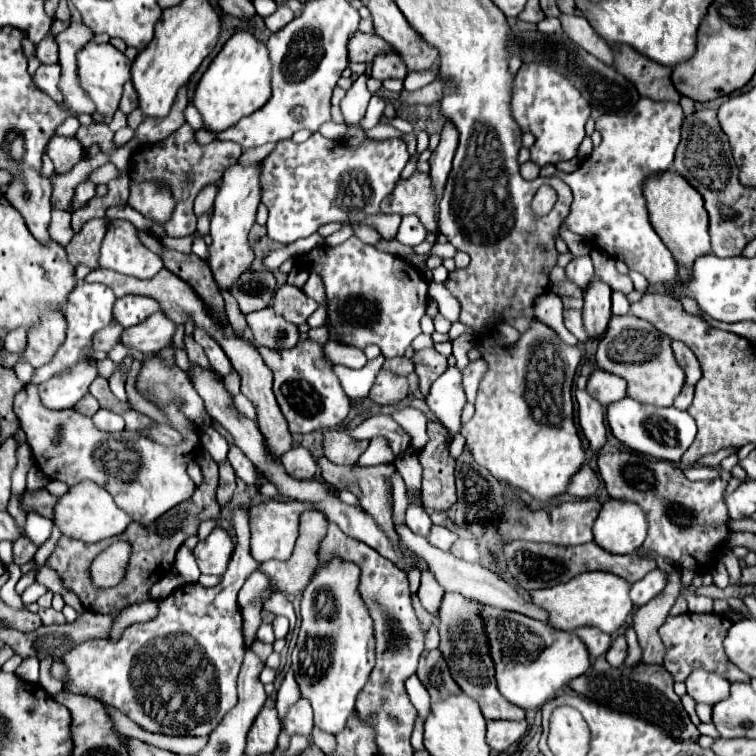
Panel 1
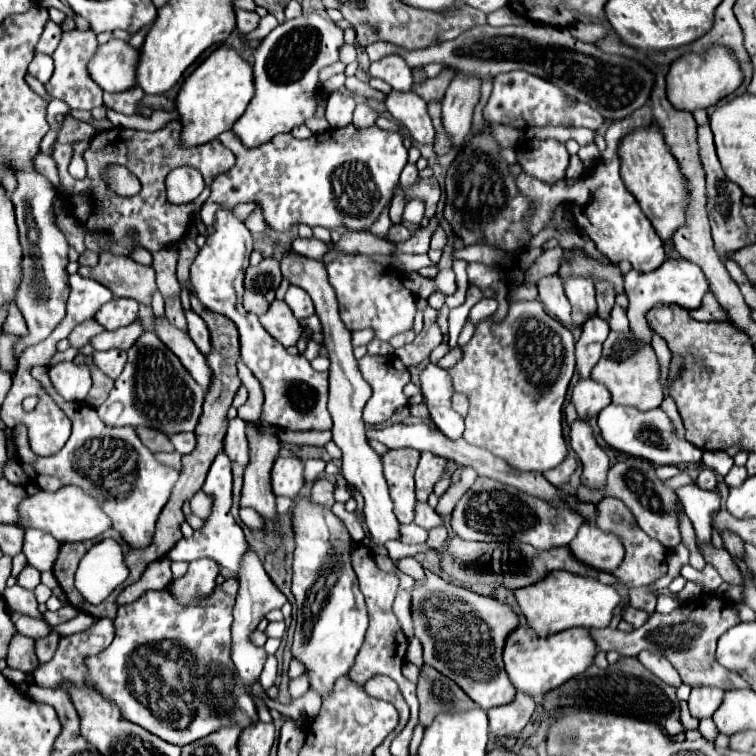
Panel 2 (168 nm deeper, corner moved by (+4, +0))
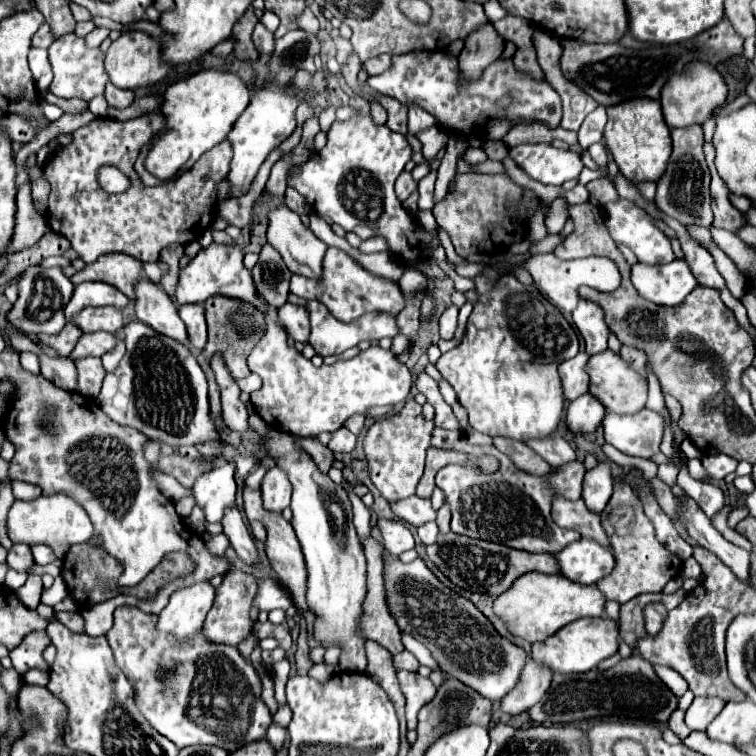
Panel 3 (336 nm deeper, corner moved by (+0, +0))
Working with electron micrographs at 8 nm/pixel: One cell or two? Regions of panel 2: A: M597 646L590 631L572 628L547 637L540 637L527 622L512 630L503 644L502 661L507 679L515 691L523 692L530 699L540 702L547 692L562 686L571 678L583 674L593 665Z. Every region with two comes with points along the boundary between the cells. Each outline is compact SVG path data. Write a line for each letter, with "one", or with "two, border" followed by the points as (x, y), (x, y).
A: one

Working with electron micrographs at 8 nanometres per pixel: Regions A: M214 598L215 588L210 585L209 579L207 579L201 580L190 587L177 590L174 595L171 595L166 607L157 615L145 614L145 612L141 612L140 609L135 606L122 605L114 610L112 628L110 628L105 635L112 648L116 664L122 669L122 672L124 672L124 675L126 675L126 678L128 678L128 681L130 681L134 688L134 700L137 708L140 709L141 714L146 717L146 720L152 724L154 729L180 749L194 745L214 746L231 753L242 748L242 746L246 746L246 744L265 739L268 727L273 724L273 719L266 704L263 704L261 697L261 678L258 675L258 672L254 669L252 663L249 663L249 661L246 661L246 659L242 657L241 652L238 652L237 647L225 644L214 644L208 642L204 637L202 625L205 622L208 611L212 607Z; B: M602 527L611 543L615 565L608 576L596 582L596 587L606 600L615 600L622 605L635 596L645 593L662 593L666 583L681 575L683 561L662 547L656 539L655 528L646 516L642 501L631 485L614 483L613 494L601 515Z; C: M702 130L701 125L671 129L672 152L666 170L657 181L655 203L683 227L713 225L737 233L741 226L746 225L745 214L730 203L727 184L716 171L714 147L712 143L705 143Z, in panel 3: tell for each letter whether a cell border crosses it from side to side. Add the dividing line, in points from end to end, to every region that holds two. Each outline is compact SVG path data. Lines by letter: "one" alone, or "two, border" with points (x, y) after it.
A: two, border (157, 614), (155, 629), (170, 634), (175, 639), (183, 640), (201, 630)
B: one
C: two, border (704, 142), (702, 150), (710, 175), (710, 209), (713, 224)

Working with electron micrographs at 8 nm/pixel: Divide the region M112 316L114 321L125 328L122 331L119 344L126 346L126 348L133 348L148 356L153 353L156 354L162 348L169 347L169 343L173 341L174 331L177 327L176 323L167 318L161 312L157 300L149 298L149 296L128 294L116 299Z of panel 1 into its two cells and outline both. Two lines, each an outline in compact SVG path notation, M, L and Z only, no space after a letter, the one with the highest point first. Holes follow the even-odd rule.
M128 294L116 299L112 316L125 329L141 324L154 312L161 311L157 300L149 296Z
M154 312L154 315L150 315L141 324L124 329L119 344L138 350L146 356L156 354L162 348L169 347L176 327L176 323L167 318L164 313Z

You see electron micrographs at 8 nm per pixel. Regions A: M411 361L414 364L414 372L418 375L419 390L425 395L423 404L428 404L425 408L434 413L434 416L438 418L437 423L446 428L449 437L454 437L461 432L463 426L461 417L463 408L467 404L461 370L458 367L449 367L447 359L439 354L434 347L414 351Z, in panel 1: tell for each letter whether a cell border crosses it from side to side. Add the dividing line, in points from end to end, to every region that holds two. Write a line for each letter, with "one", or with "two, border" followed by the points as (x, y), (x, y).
A: two, border (448, 366), (429, 386), (425, 395)

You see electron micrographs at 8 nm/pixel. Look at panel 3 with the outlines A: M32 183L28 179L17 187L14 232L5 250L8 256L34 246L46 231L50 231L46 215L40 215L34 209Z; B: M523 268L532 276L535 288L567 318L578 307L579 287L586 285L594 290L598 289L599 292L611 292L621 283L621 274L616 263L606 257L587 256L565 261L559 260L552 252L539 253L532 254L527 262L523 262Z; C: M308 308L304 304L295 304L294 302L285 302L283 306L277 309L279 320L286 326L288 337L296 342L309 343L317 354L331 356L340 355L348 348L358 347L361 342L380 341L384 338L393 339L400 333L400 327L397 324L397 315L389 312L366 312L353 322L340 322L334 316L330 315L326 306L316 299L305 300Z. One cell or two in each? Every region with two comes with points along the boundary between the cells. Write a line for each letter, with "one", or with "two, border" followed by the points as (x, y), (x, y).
A: one
B: one
C: two, border (307, 308), (310, 323), (309, 342)

